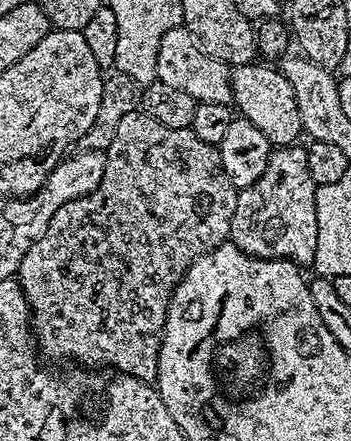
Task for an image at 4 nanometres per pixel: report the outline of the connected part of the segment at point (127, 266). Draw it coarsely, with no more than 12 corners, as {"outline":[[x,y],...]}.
{"outline":[[145,111],[16,280],[50,357],[158,376],[230,236],[217,148]]}

